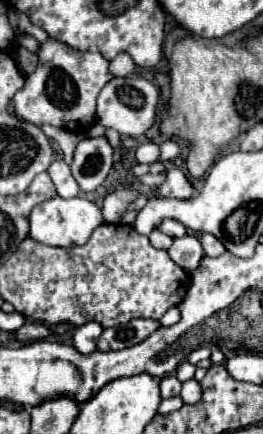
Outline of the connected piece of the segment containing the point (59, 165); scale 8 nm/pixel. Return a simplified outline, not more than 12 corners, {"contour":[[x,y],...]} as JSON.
{"contour":[[57,158],[49,176],[61,198],[79,194],[71,168]]}

